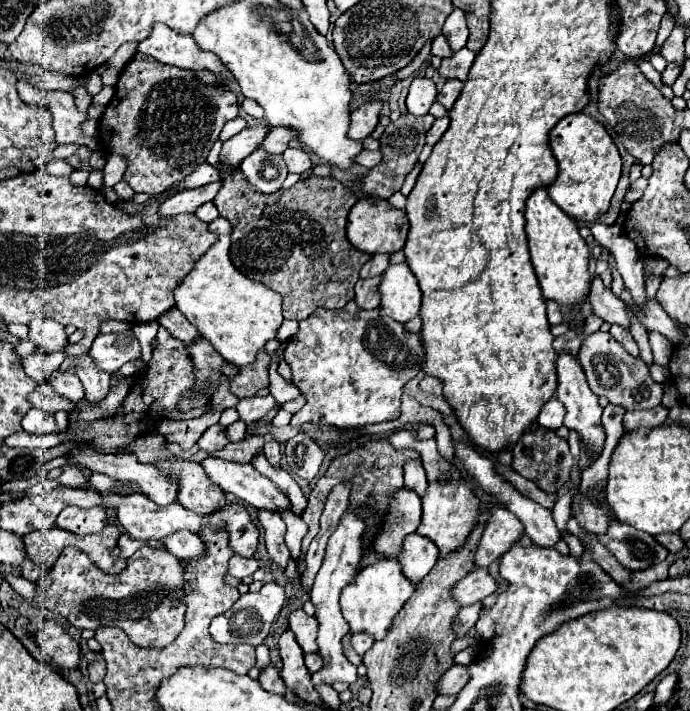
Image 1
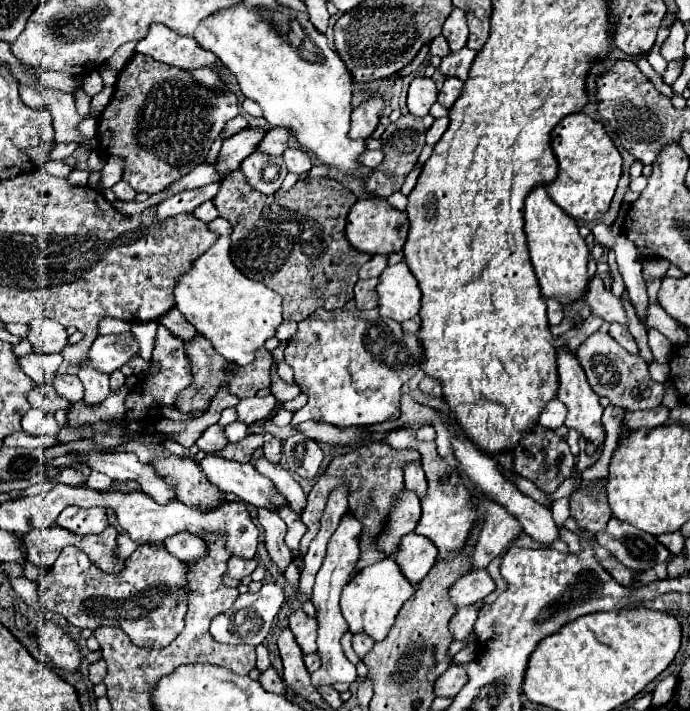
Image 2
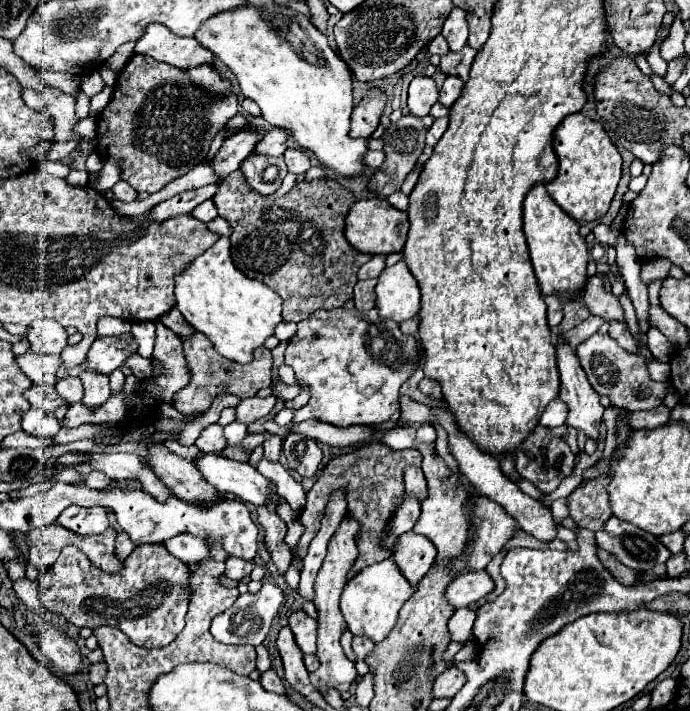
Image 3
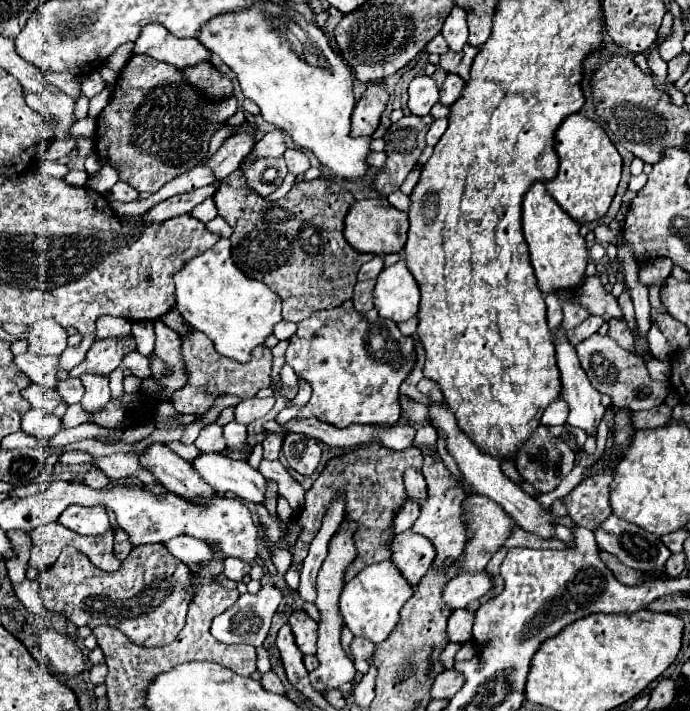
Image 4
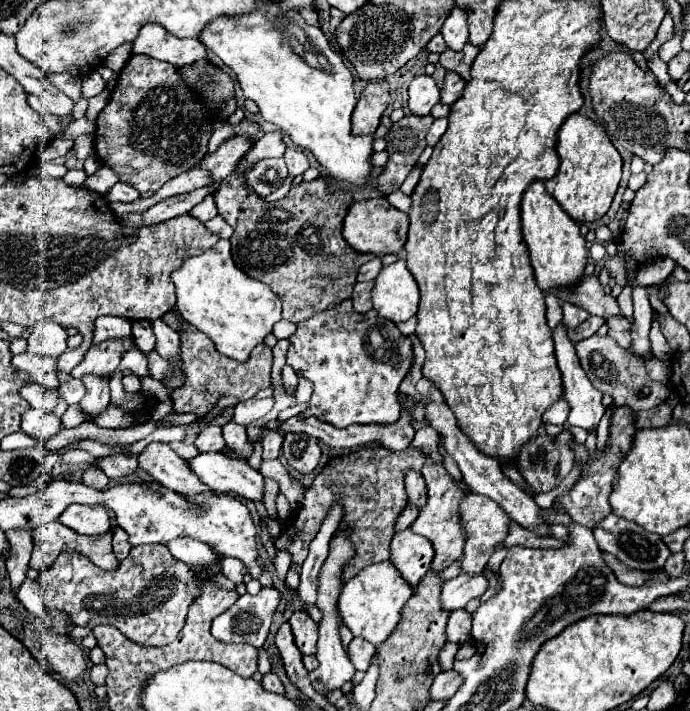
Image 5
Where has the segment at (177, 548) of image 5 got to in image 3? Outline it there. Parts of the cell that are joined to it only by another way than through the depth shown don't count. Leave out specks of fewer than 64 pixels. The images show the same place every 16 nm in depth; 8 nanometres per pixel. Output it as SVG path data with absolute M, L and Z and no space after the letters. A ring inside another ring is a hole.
M182 532L182 534L174 536L174 538L168 538L164 542L164 546L168 548L168 552L172 556L176 556L178 560L182 560L188 566L208 558L208 544L202 538L190 536L186 532Z

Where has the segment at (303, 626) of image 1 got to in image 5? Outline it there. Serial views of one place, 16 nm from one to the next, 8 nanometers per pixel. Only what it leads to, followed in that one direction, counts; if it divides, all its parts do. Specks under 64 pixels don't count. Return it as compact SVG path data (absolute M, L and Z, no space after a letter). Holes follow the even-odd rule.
M294 612L288 620L292 626L292 634L296 640L296 646L302 654L316 654L316 640L318 640L318 624L304 612Z

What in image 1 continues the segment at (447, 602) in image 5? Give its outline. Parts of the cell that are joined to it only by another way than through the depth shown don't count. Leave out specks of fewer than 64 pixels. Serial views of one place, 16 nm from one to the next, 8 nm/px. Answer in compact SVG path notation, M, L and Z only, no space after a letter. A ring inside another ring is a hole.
M474 568L460 584L454 588L454 598L460 606L468 606L484 600L498 590L498 580L488 572L488 568Z

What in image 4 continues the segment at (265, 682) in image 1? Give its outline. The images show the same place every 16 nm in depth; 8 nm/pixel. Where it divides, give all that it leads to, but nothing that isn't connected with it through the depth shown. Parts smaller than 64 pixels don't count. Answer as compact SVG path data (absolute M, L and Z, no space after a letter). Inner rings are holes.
M270 670L270 672L262 674L262 680L260 680L260 684L262 684L262 686L268 690L268 692L284 694L284 686L282 686L282 682L280 682L280 678L276 676L276 672L274 672L274 670Z

